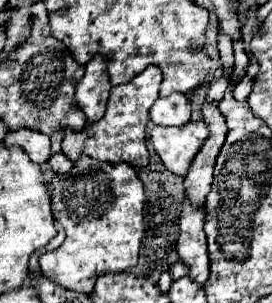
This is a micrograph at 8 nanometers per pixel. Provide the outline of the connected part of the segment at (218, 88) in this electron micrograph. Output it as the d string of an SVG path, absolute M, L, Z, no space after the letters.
M230 77L219 78L216 82L211 84L208 88L206 100L213 100L215 104L222 100L224 93L229 85Z

